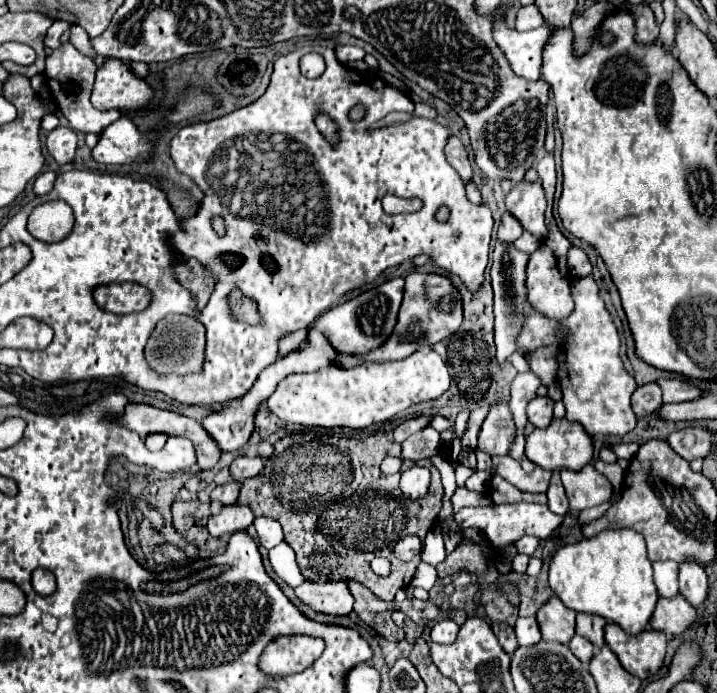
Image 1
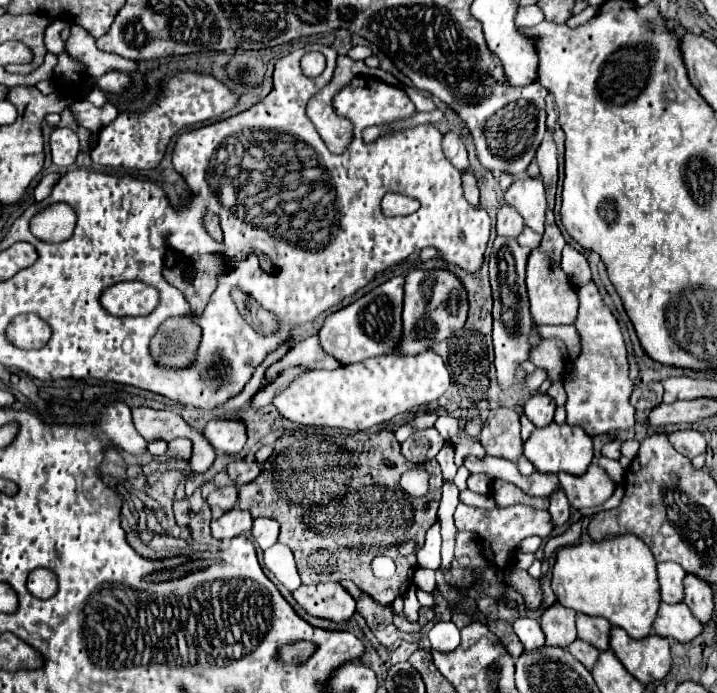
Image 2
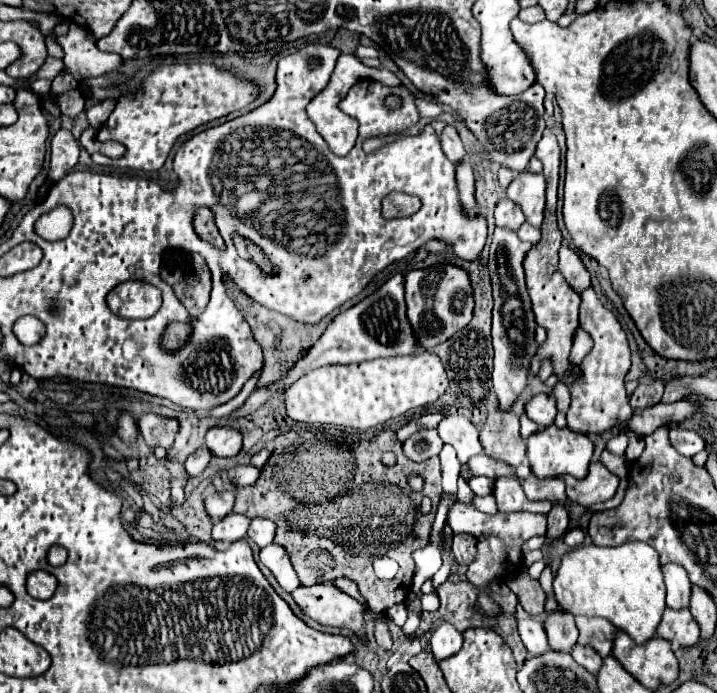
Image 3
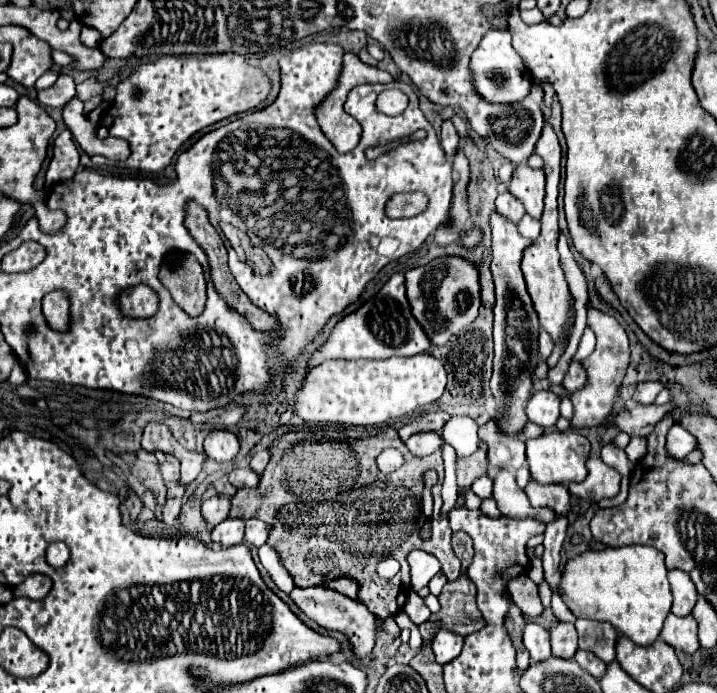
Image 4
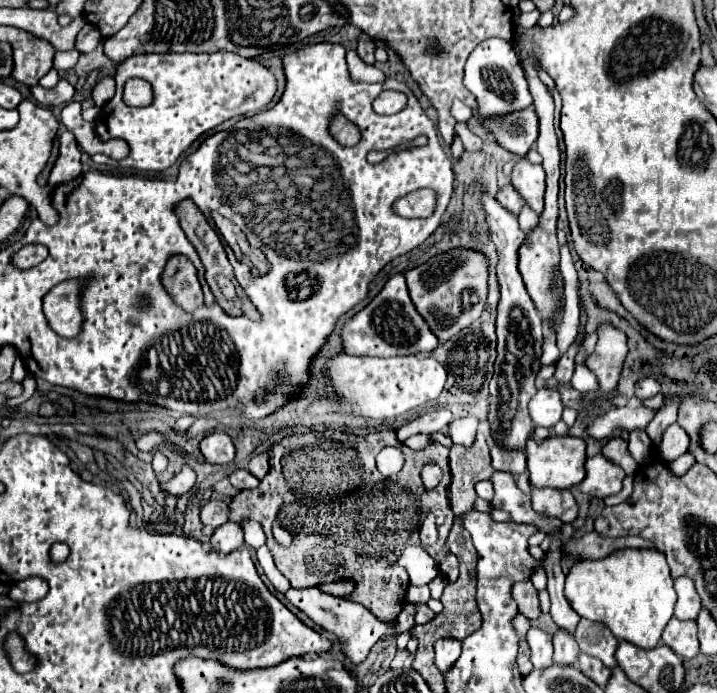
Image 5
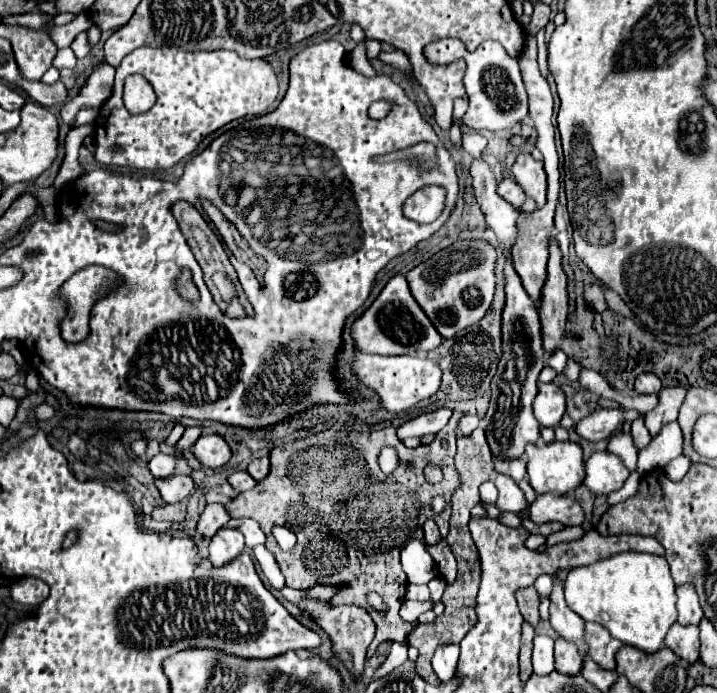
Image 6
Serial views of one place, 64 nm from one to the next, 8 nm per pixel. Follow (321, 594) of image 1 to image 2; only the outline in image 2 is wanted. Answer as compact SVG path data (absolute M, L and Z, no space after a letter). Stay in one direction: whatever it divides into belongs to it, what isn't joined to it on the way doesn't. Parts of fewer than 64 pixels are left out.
M338 582L300 586L292 596L310 616L316 618L348 622L356 612L356 600Z

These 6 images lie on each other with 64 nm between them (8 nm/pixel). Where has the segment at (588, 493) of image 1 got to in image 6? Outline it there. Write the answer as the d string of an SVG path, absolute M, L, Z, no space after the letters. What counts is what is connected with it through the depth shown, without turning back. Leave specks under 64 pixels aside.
M604 450L604 452L594 452L588 458L584 484L594 494L610 494L618 490L628 476L630 470L624 466L624 462L616 454Z

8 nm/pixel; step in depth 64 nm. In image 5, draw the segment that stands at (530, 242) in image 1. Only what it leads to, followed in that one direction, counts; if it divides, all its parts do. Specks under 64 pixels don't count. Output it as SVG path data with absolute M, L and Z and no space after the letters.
M524 204L524 208L522 208L522 212L518 214L518 220L520 220L520 228L524 230L524 232L528 232L528 228L532 228L532 226L536 226L536 220L538 220L538 214L528 206L528 204Z

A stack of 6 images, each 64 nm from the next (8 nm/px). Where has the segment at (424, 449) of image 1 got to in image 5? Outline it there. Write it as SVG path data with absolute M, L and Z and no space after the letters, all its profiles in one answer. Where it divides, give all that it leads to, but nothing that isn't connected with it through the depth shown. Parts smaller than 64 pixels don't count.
M416 434L416 436L410 436L404 444L406 444L408 448L412 448L412 450L424 450L430 442L432 442L432 440L430 440L426 434Z

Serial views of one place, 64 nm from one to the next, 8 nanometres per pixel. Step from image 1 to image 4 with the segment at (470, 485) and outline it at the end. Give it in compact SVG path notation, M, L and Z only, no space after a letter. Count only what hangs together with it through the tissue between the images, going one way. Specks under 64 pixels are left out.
M482 476L472 484L472 492L480 498L490 498L492 496L492 478Z

